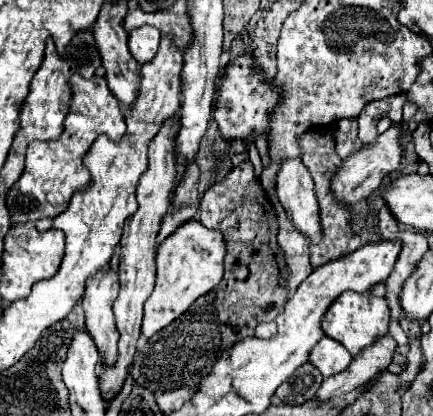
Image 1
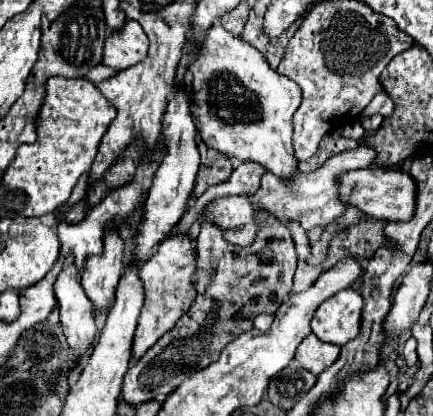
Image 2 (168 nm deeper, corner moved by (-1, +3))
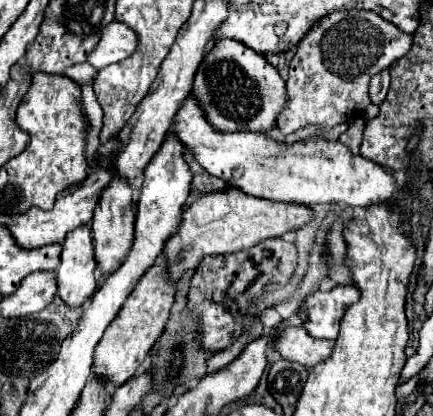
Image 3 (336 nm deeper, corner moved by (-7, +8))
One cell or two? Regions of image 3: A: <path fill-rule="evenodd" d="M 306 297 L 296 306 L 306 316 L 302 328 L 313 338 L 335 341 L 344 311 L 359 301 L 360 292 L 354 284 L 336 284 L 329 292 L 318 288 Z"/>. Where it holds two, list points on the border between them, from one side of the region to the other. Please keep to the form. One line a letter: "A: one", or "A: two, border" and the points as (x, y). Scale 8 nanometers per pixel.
A: one

